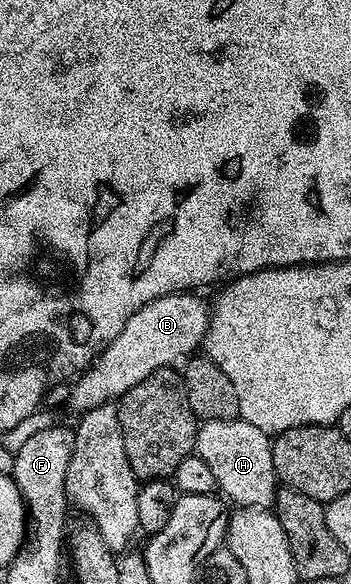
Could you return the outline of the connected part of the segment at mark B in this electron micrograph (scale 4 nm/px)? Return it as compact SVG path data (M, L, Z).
M194 292L170 293L161 299L153 299L153 303L149 303L138 309L133 315L129 315L129 323L125 323L125 327L121 327L121 335L117 335L117 339L113 339L113 343L109 343L109 347L105 347L102 353L91 362L86 372L70 386L70 388L72 387L72 407L79 409L78 411L86 411L98 405L114 402L123 397L125 391L129 391L129 387L137 387L137 383L141 383L141 379L145 379L145 375L153 375L153 371L174 366L192 356L198 350L195 348L198 345L200 348L204 344L210 322L211 311L208 302L203 302Z

